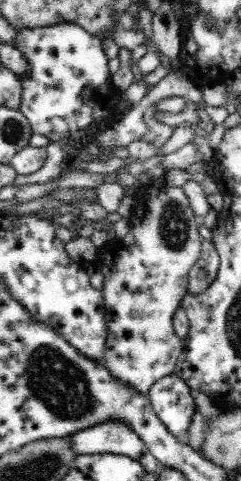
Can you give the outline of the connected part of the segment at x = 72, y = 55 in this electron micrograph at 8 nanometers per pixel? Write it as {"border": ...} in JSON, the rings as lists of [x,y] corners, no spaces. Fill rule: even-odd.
{"border":[[[66,21],[57,23],[54,26],[38,26],[38,28],[22,28],[18,30],[18,42],[16,42],[16,48],[22,51],[22,54],[26,57],[26,59],[28,59],[28,63],[31,65],[31,72],[27,73],[29,74],[29,78],[27,80],[22,80],[22,106],[20,106],[20,112],[24,113],[24,116],[28,118],[28,121],[30,121],[30,125],[32,125],[32,132],[34,134],[44,134],[49,138],[49,140],[56,140],[70,134],[71,138],[76,143],[73,143],[73,147],[69,151],[68,156],[76,156],[82,158],[83,160],[87,160],[87,156],[83,156],[83,154],[81,154],[81,150],[95,140],[94,134],[98,131],[98,128],[102,124],[110,125],[117,122],[124,116],[123,112],[121,112],[121,104],[123,103],[123,100],[121,100],[120,94],[114,91],[112,83],[110,82],[112,75],[108,73],[107,64],[109,59],[102,51],[102,40],[93,36],[92,33],[87,30],[84,30],[84,27],[78,26],[76,23]],[[90,122],[92,123],[91,130],[86,129]]]}

